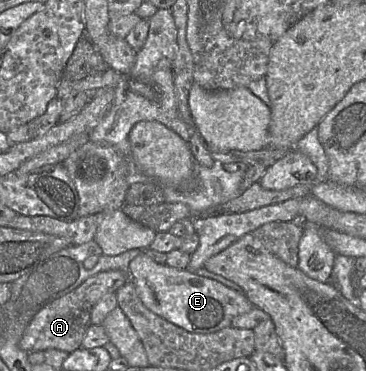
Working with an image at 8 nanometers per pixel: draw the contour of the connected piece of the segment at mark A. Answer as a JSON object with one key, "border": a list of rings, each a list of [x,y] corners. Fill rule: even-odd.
{"border":[[[108,270],[86,279],[80,286],[41,309],[27,326],[19,347],[26,352],[45,351],[50,348],[71,353],[81,347],[89,327],[92,307],[106,294],[115,293],[129,278],[128,272]]]}

